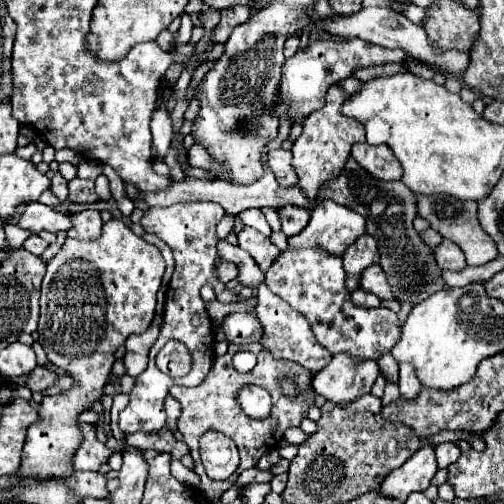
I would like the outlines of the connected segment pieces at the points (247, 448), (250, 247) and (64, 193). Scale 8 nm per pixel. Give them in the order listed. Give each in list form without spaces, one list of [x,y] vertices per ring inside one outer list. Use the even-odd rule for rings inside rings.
[[[230,343],[228,345],[228,353],[224,357],[216,357],[216,361],[212,363],[212,369],[210,373],[206,375],[206,379],[198,385],[198,387],[176,387],[172,385],[170,393],[180,401],[182,405],[182,413],[178,417],[178,429],[180,433],[184,435],[184,441],[186,445],[190,447],[190,455],[194,459],[194,471],[196,475],[200,477],[200,491],[208,497],[208,501],[212,503],[218,503],[220,501],[220,495],[236,481],[236,477],[244,471],[244,469],[250,469],[258,463],[258,459],[276,449],[276,445],[280,443],[280,439],[284,437],[284,431],[288,427],[298,427],[302,423],[302,419],[306,419],[308,415],[308,409],[314,405],[314,389],[312,389],[312,371],[310,369],[304,369],[300,365],[294,365],[294,363],[282,363],[280,360],[276,360],[272,357],[272,354],[262,349],[260,343],[250,343],[250,345],[234,345]],[[238,351],[252,351],[256,357],[258,357],[258,365],[250,371],[250,373],[238,373],[234,367],[232,367],[232,357],[234,353]],[[285,373],[288,375],[296,375],[296,383],[300,387],[300,397],[290,401],[288,397],[282,394],[280,391],[280,384],[277,383],[277,379],[280,374]],[[244,385],[260,385],[264,387],[266,391],[272,396],[272,400],[275,400],[272,405],[272,411],[266,419],[252,419],[248,417],[242,409],[240,409],[240,403],[236,401],[236,393],[244,387]],[[206,431],[220,431],[228,437],[232,437],[232,441],[236,443],[238,451],[240,451],[240,465],[236,469],[236,473],[232,477],[228,477],[226,481],[214,481],[210,479],[206,473],[204,473],[204,467],[202,467],[202,461],[200,461],[200,453],[198,453],[198,439],[206,433]]]
[[[250,227],[242,229],[242,233],[238,235],[238,245],[256,259],[256,263],[260,265],[262,271],[266,271],[280,255],[280,249],[266,235],[262,235]]]
[[[48,171],[46,175],[48,175],[50,181],[52,181],[50,191],[52,191],[60,201],[68,199],[68,183],[66,183],[66,179],[60,175],[60,171]]]

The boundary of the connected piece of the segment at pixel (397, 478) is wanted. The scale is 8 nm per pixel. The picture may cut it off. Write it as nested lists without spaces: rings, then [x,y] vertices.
[[[422,445],[402,467],[394,469],[380,485],[380,493],[386,495],[386,497],[392,497],[392,499],[398,499],[398,501],[404,501],[408,499],[410,493],[414,491],[426,491],[430,487],[430,479],[436,475],[438,467],[436,467],[436,457],[434,457],[434,449],[430,445]]]

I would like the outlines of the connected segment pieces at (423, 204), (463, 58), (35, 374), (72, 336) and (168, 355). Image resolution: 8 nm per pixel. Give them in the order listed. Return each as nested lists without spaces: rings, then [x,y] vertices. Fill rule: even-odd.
[[[416,195],[418,215],[430,223],[434,231],[438,231],[444,239],[454,241],[466,255],[468,265],[484,265],[492,259],[496,259],[496,245],[492,239],[482,231],[478,219],[476,219],[476,201],[460,201],[456,197],[428,197],[428,195]],[[448,209],[456,209],[448,215]]]
[[[362,7],[360,11],[348,15],[348,17],[340,17],[340,15],[332,15],[332,17],[326,17],[322,21],[322,29],[328,31],[330,35],[338,35],[342,39],[354,39],[354,37],[360,37],[368,43],[374,43],[374,45],[380,45],[380,47],[388,47],[388,49],[402,49],[406,55],[418,59],[418,61],[424,61],[428,65],[436,65],[452,75],[462,75],[468,67],[468,53],[458,53],[458,51],[448,51],[448,53],[438,53],[430,41],[428,41],[428,35],[424,31],[424,27],[418,27],[414,25],[412,21],[408,21],[402,13],[396,13],[392,11],[390,7]]]
[[[36,367],[32,369],[32,373],[28,373],[26,379],[26,387],[34,393],[34,391],[44,391],[46,387],[50,387],[52,383],[56,383],[56,373],[44,367]]]
[[[112,219],[104,223],[104,233],[94,241],[80,241],[80,239],[66,239],[58,255],[48,263],[44,281],[42,281],[42,297],[40,297],[40,345],[44,347],[48,361],[66,373],[72,375],[74,383],[70,391],[62,391],[58,395],[46,395],[42,399],[38,421],[28,427],[24,451],[22,451],[22,465],[16,477],[70,477],[72,457],[82,443],[82,433],[78,427],[78,415],[92,409],[96,401],[104,395],[104,385],[108,383],[108,375],[112,373],[112,365],[116,361],[116,349],[124,345],[124,341],[132,333],[144,333],[156,309],[156,293],[162,283],[164,275],[164,259],[162,253],[146,243],[142,237],[134,235],[120,219]]]
[[[168,341],[156,357],[156,364],[162,373],[170,377],[182,377],[190,371],[192,357],[180,341]]]

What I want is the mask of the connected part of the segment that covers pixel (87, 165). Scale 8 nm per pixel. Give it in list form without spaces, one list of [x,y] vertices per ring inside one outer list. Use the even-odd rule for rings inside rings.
[[[82,160],[77,166],[77,177],[81,179],[96,180],[98,175],[102,174],[102,165],[96,161]]]

